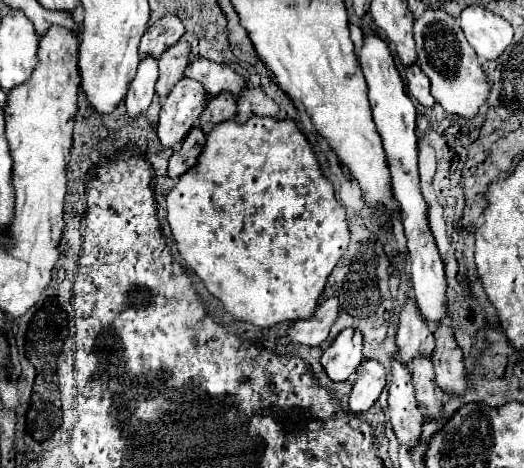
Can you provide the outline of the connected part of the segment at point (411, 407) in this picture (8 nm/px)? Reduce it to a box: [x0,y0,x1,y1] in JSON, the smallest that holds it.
[389,360,423,452]

